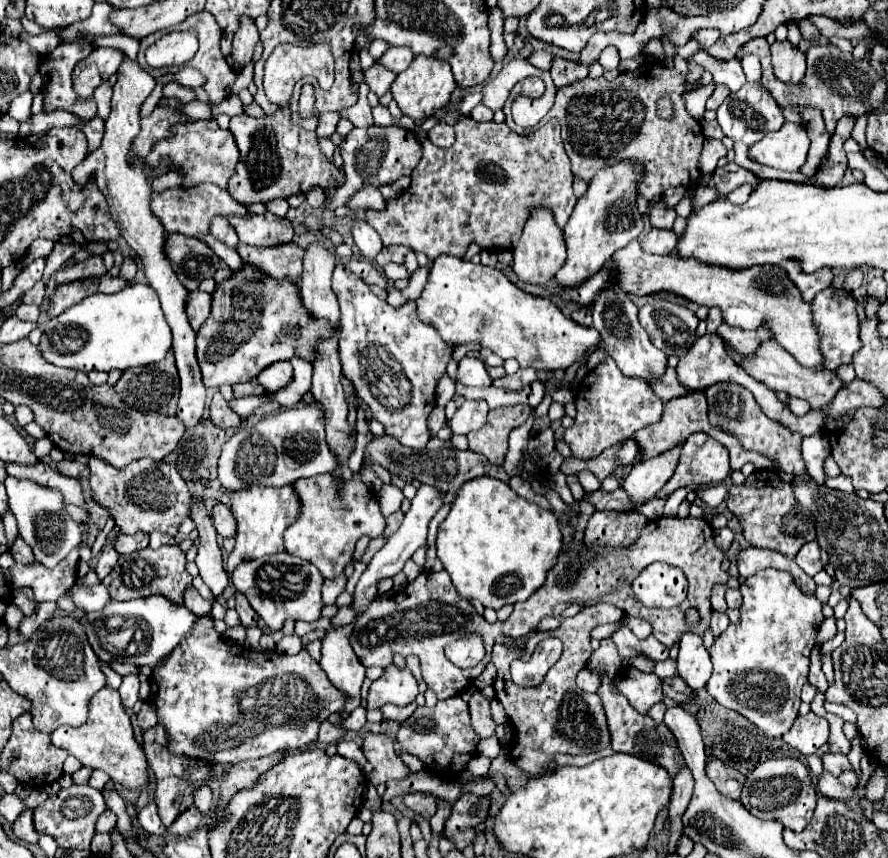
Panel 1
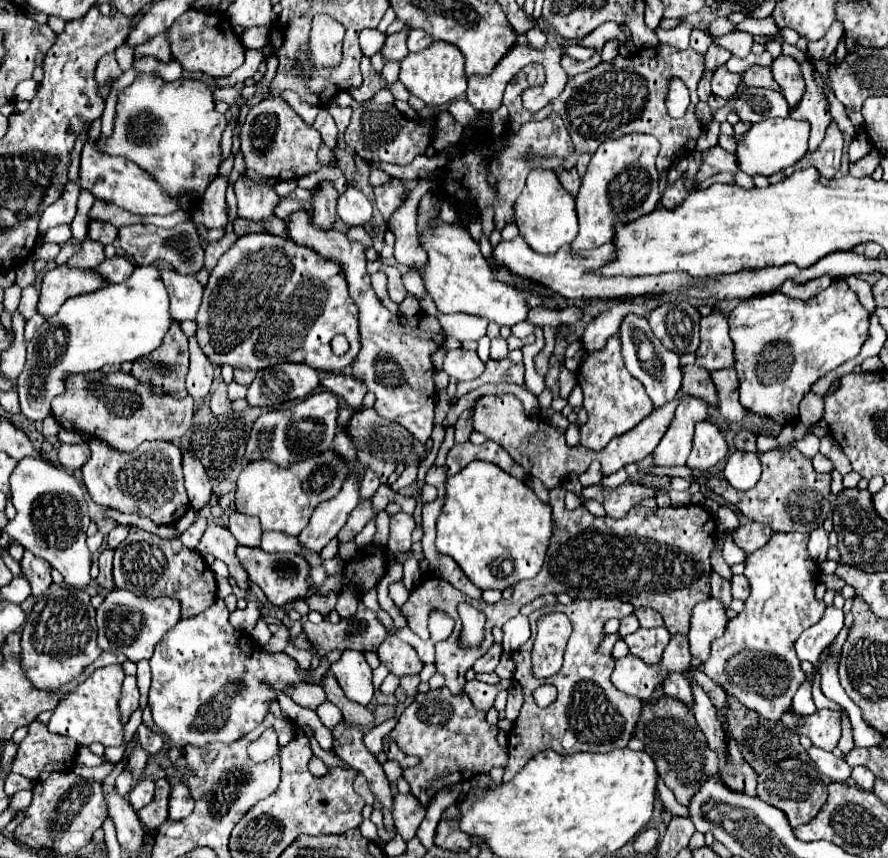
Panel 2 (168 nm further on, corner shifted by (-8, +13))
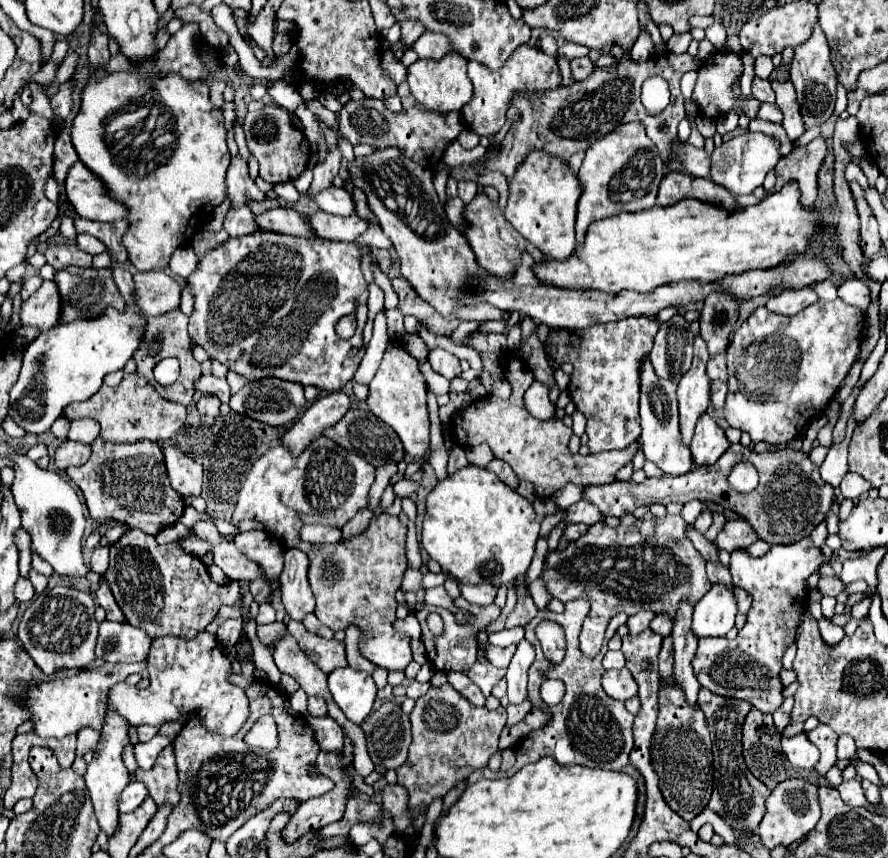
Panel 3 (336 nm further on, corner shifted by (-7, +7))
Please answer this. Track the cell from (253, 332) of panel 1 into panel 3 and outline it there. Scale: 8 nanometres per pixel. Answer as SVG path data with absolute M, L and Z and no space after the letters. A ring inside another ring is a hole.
M255 231L251 235L243 235L243 237L229 237L223 245L209 249L197 263L195 273L191 273L187 277L187 285L191 289L193 295L193 313L189 317L189 335L191 341L195 345L201 345L205 351L211 353L211 359L217 359L219 363L223 363L227 369L239 373L241 377L245 377L247 381L257 381L263 377L277 377L283 381L293 381L299 383L303 387L313 385L317 389L325 389L325 391L339 391L345 387L345 383L349 383L363 359L363 327L367 323L367 283L363 279L361 273L361 251L357 249L355 243L339 243L339 241L329 241L329 239L317 239L317 237L309 237L309 239L301 239L301 237L293 237L293 235L281 235L281 233L273 233L273 231ZM345 315L355 315L361 317L361 323L355 329L355 335L351 337L351 341L339 339L339 335L335 333L335 325L341 317ZM351 349L357 349L355 355L351 355Z

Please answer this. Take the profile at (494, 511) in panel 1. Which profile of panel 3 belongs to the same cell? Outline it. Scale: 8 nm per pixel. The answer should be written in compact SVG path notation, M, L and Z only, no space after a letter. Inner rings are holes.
M467 465L461 471L449 475L447 479L439 481L427 495L421 545L429 553L429 557L443 567L443 571L451 573L463 583L491 583L497 587L509 585L517 575L527 573L537 539L539 523L531 503L517 491L501 483L499 477L487 469Z

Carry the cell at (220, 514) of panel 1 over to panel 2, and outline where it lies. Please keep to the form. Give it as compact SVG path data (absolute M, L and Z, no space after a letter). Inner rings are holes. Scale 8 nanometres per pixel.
M230 511L228 527L240 545L260 545L262 531L260 531L260 521L256 521L256 517L250 517L238 511Z

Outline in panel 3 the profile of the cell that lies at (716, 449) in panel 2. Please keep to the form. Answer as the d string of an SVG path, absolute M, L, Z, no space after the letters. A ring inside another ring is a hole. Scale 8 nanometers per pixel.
M707 413L701 415L689 445L695 465L713 465L729 449L729 445L731 443L727 441L723 429L715 423L715 419Z

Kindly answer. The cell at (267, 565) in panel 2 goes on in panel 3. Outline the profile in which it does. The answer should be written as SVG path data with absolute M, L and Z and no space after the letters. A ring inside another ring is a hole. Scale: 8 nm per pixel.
M223 541L219 545L215 545L211 549L213 553L213 561L215 565L229 577L229 579L257 579L261 577L261 571L259 571L259 565L257 563L251 563L251 559L247 559L239 549L233 547L233 543L229 541Z

